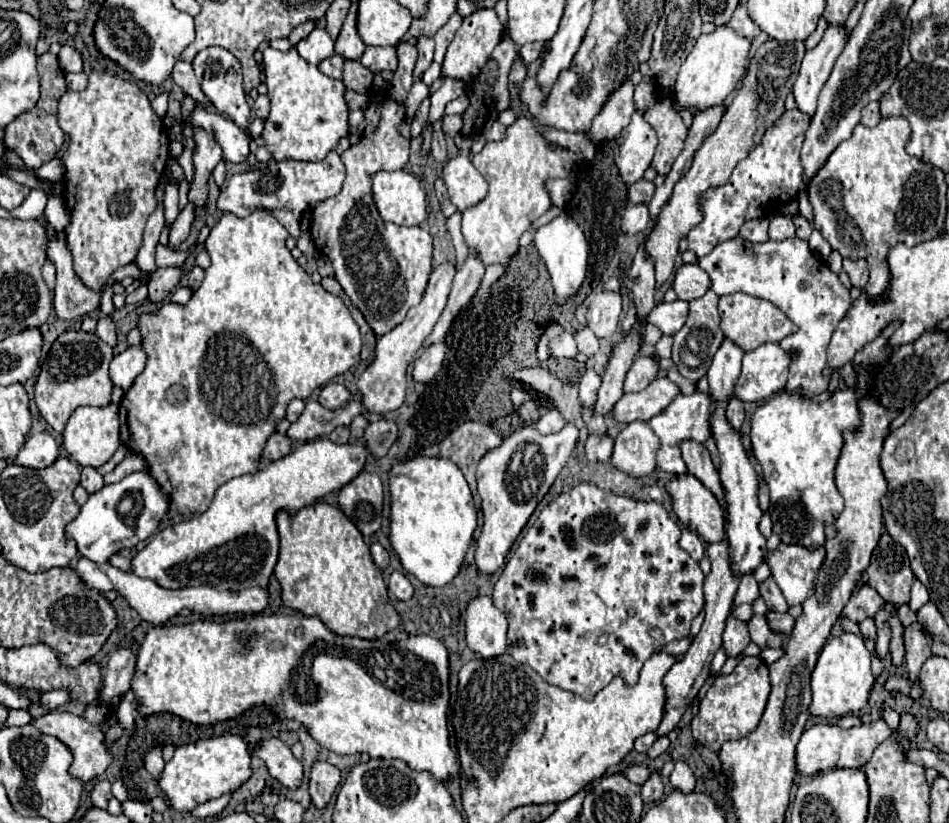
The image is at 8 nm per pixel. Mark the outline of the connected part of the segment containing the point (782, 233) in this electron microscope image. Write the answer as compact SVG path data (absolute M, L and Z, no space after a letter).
M775 214L769 220L769 238L771 240L787 240L787 238L795 238L795 224L791 218Z

